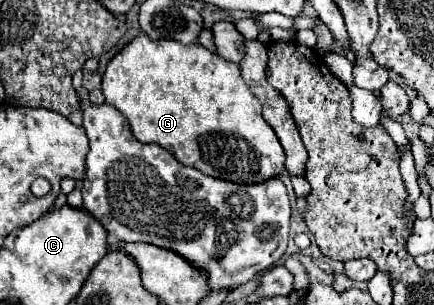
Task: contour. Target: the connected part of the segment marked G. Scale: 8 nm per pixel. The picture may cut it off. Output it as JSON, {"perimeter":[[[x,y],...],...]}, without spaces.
{"perimeter":[[[139,34],[107,64],[101,88],[105,100],[129,120],[131,132],[139,142],[163,146],[183,166],[235,184],[259,184],[281,176],[285,170],[283,146],[273,128],[263,120],[261,102],[243,82],[239,66],[215,56],[201,44],[183,46],[175,40],[153,42],[145,34]]]}

